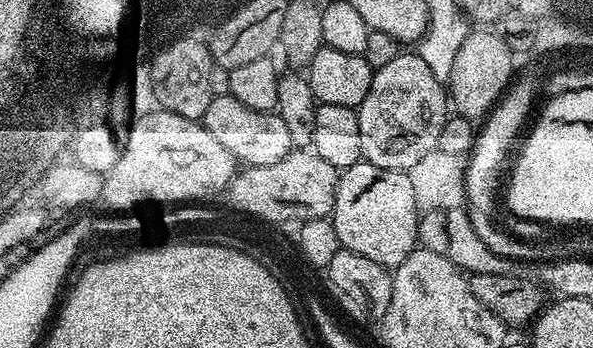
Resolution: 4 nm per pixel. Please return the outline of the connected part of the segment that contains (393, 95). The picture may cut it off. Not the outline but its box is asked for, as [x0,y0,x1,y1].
[357,53,449,172]

